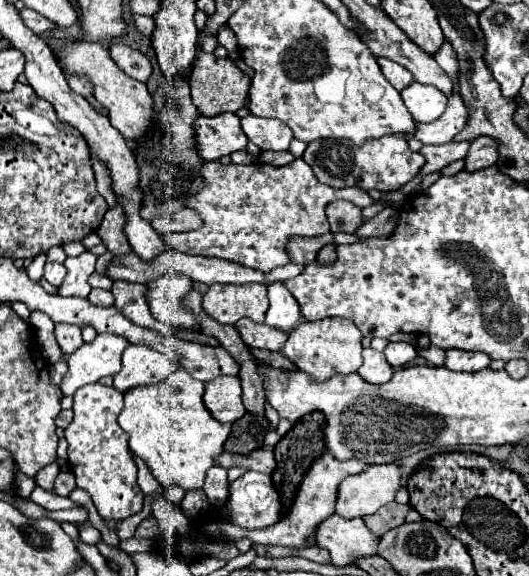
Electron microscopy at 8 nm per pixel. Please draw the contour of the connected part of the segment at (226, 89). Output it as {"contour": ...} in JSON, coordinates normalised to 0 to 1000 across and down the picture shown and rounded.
{"contour":[[[376,92],[365,109],[361,134],[357,134],[365,182],[388,203],[406,203],[406,200],[429,196],[429,193],[444,196],[448,189],[456,189],[463,182],[471,148],[474,148],[474,137],[437,102],[429,102],[429,99],[414,102],[403,92]]]}

